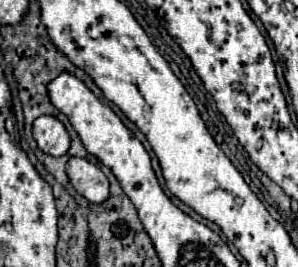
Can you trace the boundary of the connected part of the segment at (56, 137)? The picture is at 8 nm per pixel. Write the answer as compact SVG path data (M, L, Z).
M40 116L34 122L34 140L44 154L50 156L64 156L70 148L70 134L66 132L64 124L54 116Z

